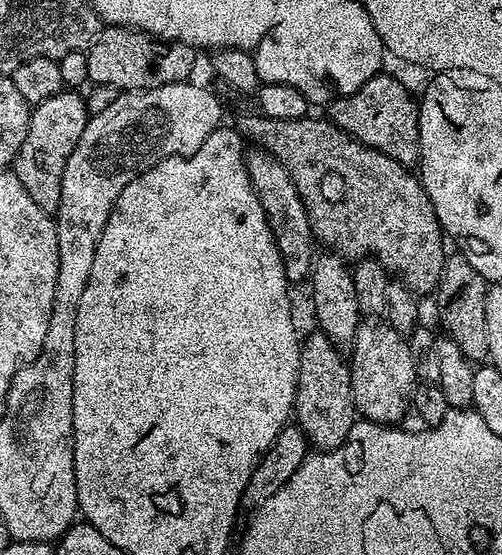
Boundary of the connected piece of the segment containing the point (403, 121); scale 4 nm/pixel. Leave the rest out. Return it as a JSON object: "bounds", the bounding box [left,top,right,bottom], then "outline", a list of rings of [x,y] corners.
{"bounds":[327,73,419,165],"outline":[[[378,73],[355,93],[334,99],[328,104],[327,115],[336,127],[344,129],[352,139],[366,143],[368,147],[373,147],[403,164],[413,165],[419,159],[419,103],[414,96],[413,99],[409,96],[408,89],[395,76],[385,74]]]}

